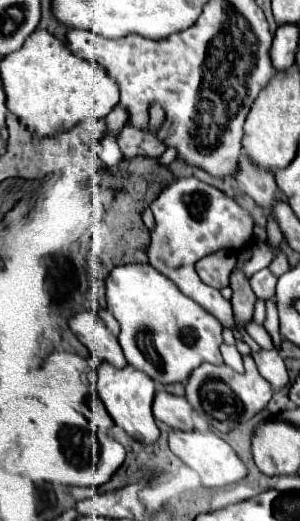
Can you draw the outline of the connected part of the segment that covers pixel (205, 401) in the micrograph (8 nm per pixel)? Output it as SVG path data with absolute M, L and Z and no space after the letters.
M244 356L244 374L234 372L230 366L214 366L202 364L198 366L188 384L186 384L186 400L194 406L194 410L206 418L210 424L218 428L218 432L230 432L236 424L248 422L254 418L272 398L272 386L258 374L252 356Z

